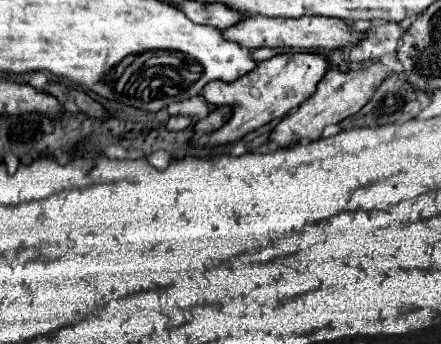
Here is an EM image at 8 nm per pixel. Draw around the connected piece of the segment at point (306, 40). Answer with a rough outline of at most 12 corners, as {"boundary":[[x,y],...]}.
{"boundary":[[250,15],[222,31],[258,49],[350,47],[362,33],[332,17]]}

